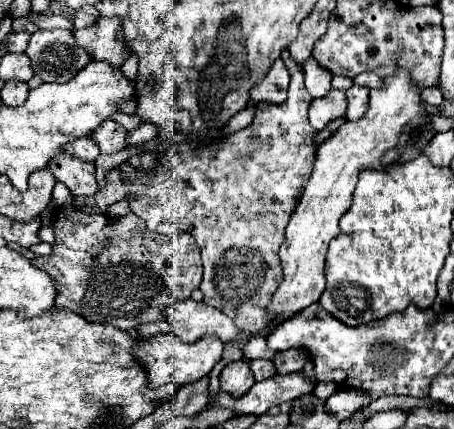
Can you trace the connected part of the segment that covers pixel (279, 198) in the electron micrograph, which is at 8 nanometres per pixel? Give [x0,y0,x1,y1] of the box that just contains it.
[75,49,317,335]

